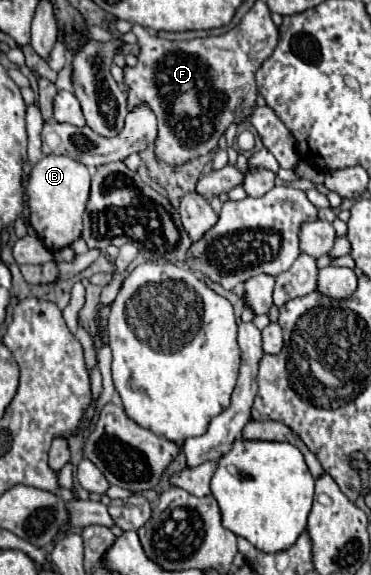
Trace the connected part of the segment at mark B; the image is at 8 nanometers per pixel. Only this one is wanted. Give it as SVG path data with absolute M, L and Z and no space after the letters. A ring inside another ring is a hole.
M43 156L27 176L27 206L29 206L29 224L41 238L47 250L59 252L71 246L81 236L81 220L85 212L85 204L89 200L91 176L85 164L69 158L69 156Z

